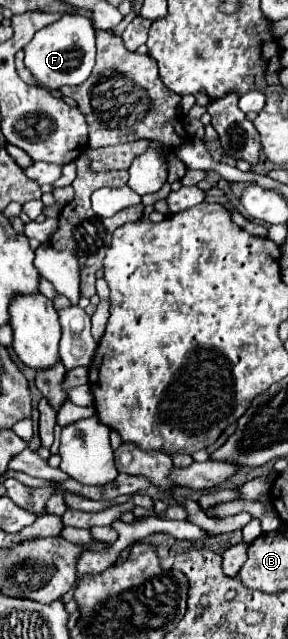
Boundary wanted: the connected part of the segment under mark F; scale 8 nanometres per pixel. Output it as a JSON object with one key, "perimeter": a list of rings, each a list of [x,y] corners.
{"perimeter":[[[63,16],[59,22],[39,30],[33,40],[23,48],[25,66],[43,90],[57,92],[63,86],[79,86],[85,82],[95,66],[95,32],[91,20],[85,16]]]}

